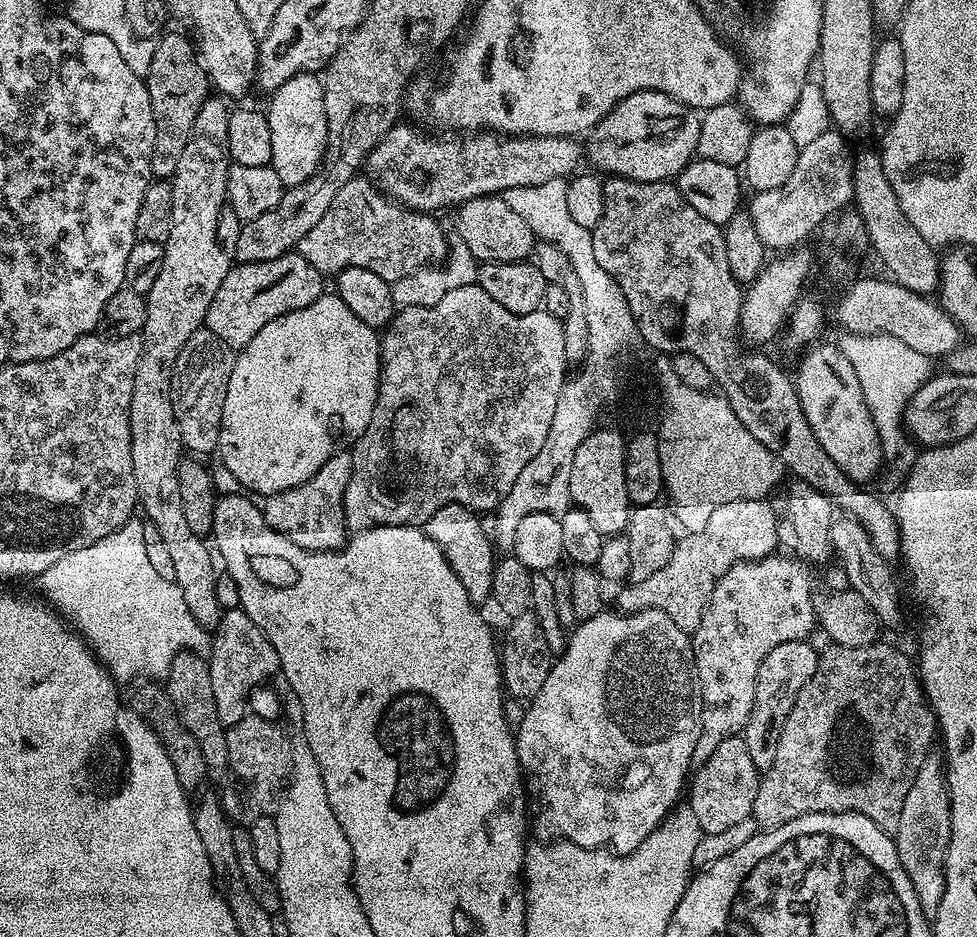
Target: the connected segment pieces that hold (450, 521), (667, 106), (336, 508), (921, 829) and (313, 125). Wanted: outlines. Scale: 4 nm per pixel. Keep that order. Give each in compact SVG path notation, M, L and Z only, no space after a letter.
M447 504L442 506L442 510L436 511L434 518L426 521L422 527L424 533L440 547L454 574L458 574L458 582L462 582L462 587L472 599L472 603L484 606L484 603L489 603L492 594L497 557L492 556L494 544L489 533L488 536L484 533L484 524L480 520L483 519L471 508L461 504Z
M635 92L602 118L592 129L586 140L586 160L593 164L593 169L601 168L608 176L621 176L638 182L671 181L680 175L689 162L696 156L698 130L701 113L695 108L688 108L682 102L670 98L661 92Z
M351 451L334 454L306 482L267 497L262 504L266 522L307 552L335 552L343 548L350 536L344 522L344 495L351 473Z
M930 754L922 762L918 778L914 778L914 786L910 786L906 802L902 802L900 824L895 830L894 839L902 870L906 870L906 878L910 878L914 894L918 894L924 915L934 918L938 914L938 906L942 906L942 894L946 890L944 859L950 842L948 777L939 755Z
M300 72L297 76L282 82L282 86L278 86L275 92L271 93L269 100L272 101L269 102L268 108L266 107L266 115L270 122L270 150L272 151L270 166L278 174L278 178L282 178L285 188L293 188L306 182L306 178L314 175L320 169L320 163L324 161L328 131L321 77L311 72Z

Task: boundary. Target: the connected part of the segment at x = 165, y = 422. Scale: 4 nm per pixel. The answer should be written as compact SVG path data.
M216 94L209 95L204 101L204 105L198 110L198 118L194 118L194 130L190 134L190 142L186 142L186 147L182 149L182 158L178 158L178 170L174 170L174 174L170 177L173 190L173 220L170 222L170 236L163 244L162 268L154 281L154 286L150 287L146 295L148 302L146 322L142 333L140 357L134 370L134 394L130 394L130 438L132 439L136 499L142 512L144 508L145 514L148 515L145 516L147 523L153 524L158 529L158 534L162 534L162 542L166 542L174 565L176 585L182 590L182 598L190 614L194 614L194 622L198 622L198 626L209 630L216 629L222 615L215 589L218 564L214 559L213 549L209 545L209 549L204 545L205 537L194 534L194 530L190 530L182 510L182 498L178 491L178 466L182 459L182 445L178 434L178 422L174 418L174 406L170 402L170 382L174 362L182 346L190 342L190 334L205 327L204 319L210 310L210 302L214 302L214 294L218 294L218 286L222 286L222 278L226 278L236 258L238 234L242 222L234 214L226 190L230 163L226 126L230 108L223 102L225 103Z

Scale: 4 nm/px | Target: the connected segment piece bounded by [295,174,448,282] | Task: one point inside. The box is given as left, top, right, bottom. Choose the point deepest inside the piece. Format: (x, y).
(364, 228)

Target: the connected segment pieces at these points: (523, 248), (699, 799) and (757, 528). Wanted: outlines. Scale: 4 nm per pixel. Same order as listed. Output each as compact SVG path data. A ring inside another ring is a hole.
M503 195L479 196L468 200L455 209L454 215L456 232L476 262L528 260L532 254L532 247L538 243L530 226L526 226L526 218L522 218L518 208L511 208L504 201Z
M743 735L731 736L726 738L726 742L714 746L714 754L710 754L710 758L695 769L687 793L688 800L686 796L687 807L694 810L701 833L719 834L750 816L754 798L758 798L761 775L750 758L750 749L746 747Z
M767 499L759 500L735 500L726 502L706 518L706 526L702 530L681 535L674 546L674 554L670 554L670 562L662 566L662 570L656 571L646 582L631 582L616 596L615 607L622 612L641 612L647 608L662 610L670 618L674 618L676 625L683 632L689 634L695 632L696 627L702 622L702 614L714 594L714 586L726 574L726 570L733 568L735 564L741 564L744 560L761 560L773 555L780 544L778 536L777 509L768 505Z

